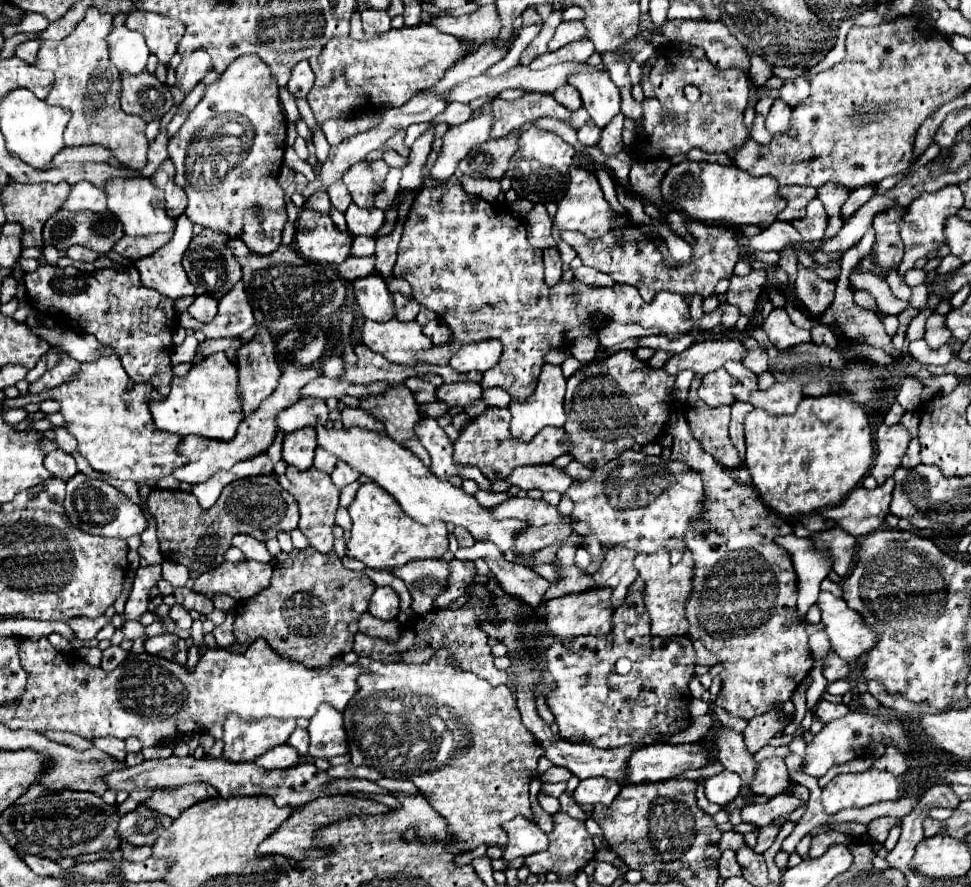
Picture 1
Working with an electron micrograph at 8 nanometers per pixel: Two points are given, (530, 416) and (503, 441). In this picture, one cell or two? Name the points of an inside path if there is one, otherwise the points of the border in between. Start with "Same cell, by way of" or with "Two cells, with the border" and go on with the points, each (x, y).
Two cells, with the border (507, 408), (511, 413), (509, 428), (511, 434), (517, 440), (528, 442), (542, 429), (563, 427)

